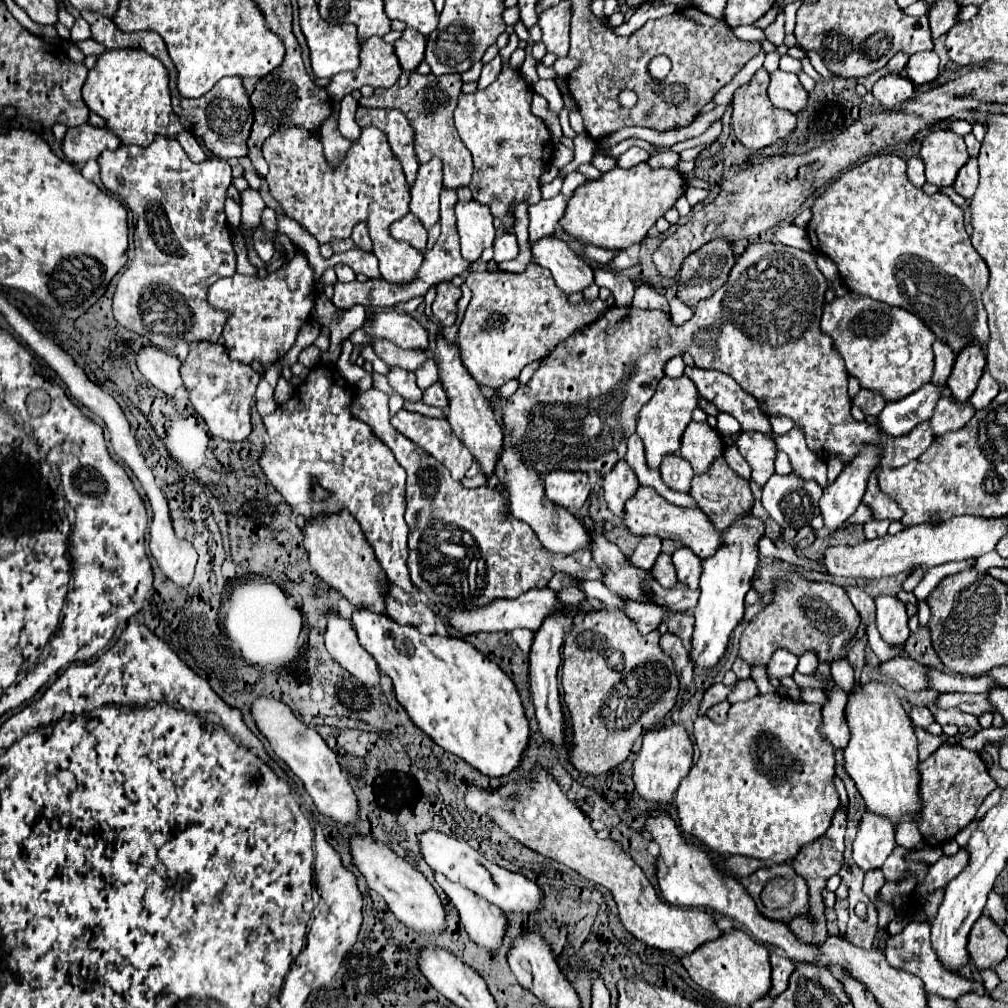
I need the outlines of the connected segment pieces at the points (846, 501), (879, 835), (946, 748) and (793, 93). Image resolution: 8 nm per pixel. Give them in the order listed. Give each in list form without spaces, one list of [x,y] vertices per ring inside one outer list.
[[[863,448],[857,460],[853,460],[851,466],[847,466],[841,476],[825,490],[823,498],[819,500],[819,508],[827,530],[839,530],[841,524],[857,510],[867,486],[867,478],[875,466],[877,448]]]
[[[865,812],[857,838],[853,842],[853,860],[863,870],[877,870],[883,866],[895,844],[893,824],[877,814]]]
[[[941,744],[925,762],[919,764],[921,774],[921,824],[919,830],[925,838],[933,836],[933,844],[943,844],[965,828],[977,814],[979,804],[997,788],[985,762],[977,752],[963,748],[961,744]]]
[[[775,70],[771,74],[769,100],[773,102],[775,108],[785,108],[785,110],[797,114],[807,104],[807,92],[801,86],[797,74]]]

